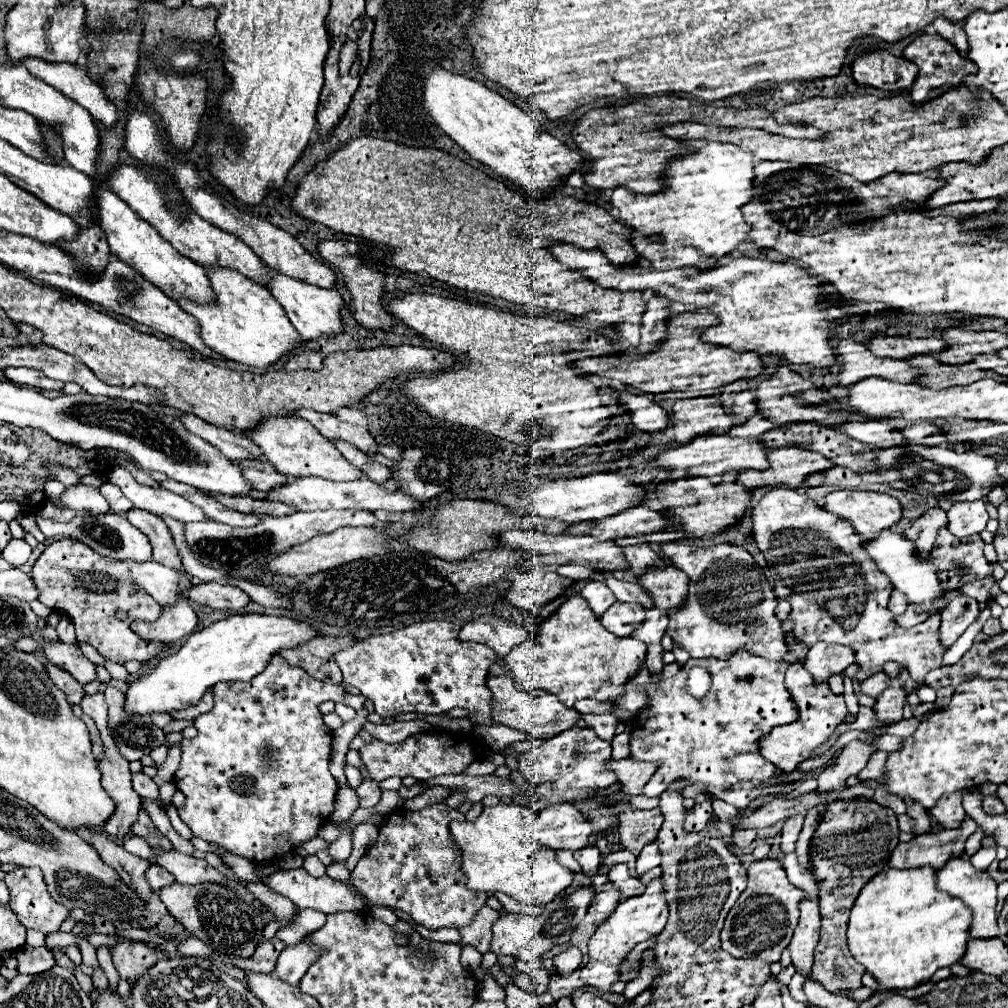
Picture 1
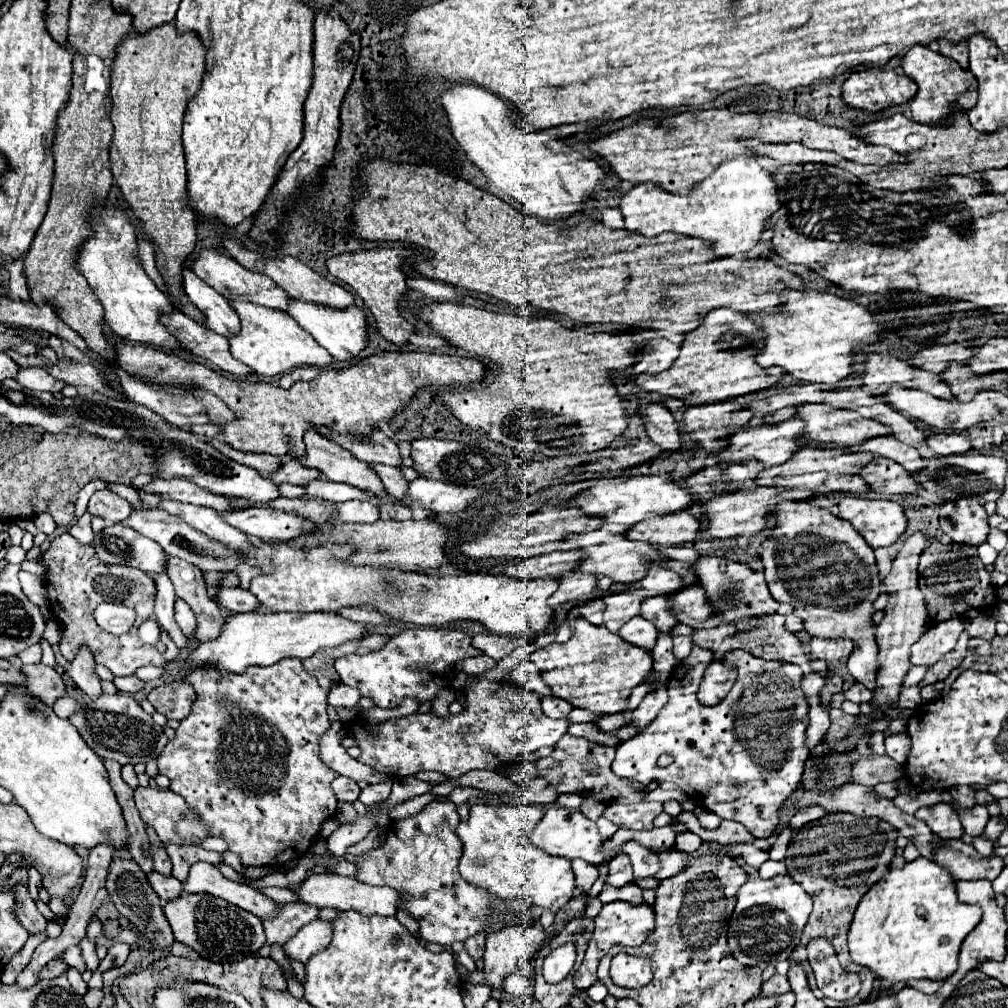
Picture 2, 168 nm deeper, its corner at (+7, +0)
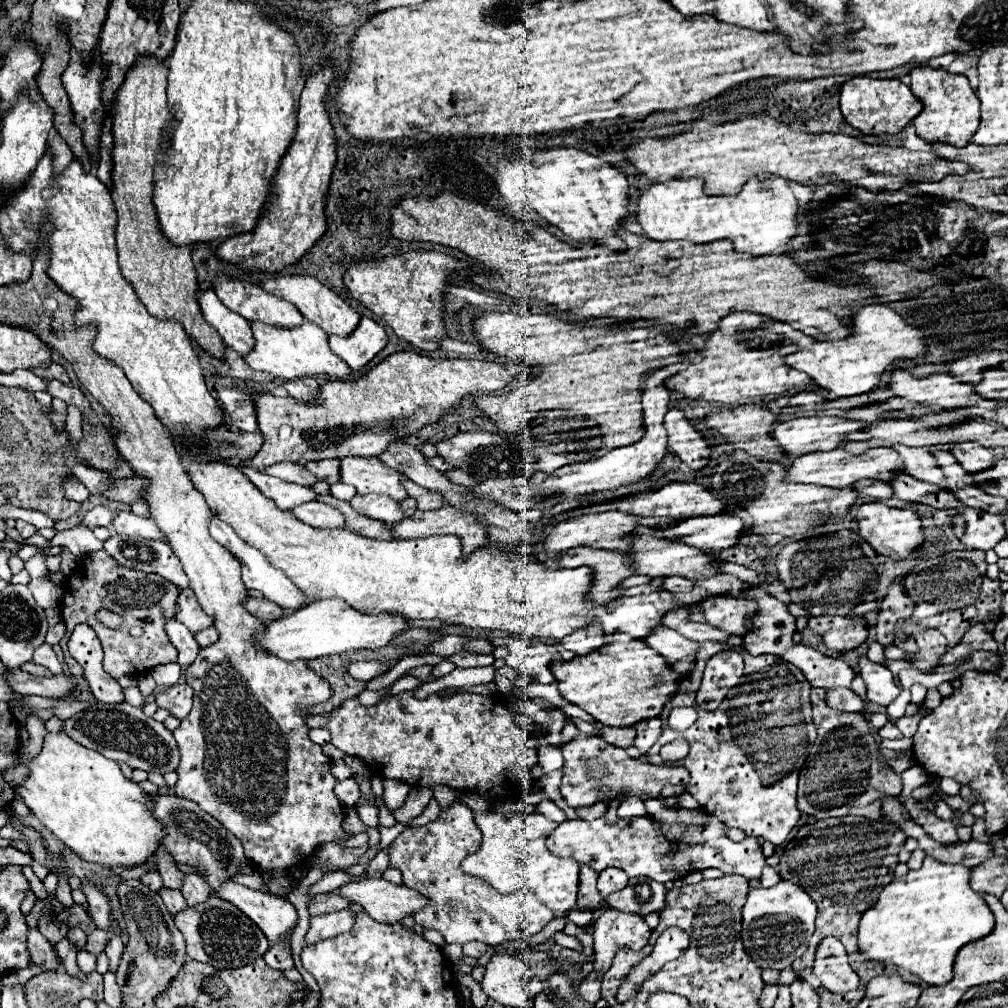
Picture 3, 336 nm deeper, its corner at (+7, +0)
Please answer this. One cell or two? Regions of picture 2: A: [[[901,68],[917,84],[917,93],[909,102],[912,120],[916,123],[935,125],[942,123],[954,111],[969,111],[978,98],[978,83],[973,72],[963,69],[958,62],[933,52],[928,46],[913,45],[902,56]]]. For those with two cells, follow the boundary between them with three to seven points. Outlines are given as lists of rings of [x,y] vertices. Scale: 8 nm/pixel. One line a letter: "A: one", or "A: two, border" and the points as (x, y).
A: one

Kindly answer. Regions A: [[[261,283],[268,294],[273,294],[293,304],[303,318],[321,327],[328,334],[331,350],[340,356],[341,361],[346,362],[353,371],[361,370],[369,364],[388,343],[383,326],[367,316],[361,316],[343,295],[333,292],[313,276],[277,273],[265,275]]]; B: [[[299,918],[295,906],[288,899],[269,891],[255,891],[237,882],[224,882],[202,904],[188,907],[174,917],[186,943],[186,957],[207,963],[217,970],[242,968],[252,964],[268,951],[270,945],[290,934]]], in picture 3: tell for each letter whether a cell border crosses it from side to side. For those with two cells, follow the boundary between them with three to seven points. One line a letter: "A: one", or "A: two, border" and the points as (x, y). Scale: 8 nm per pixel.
A: two, border (362, 316), (354, 330), (348, 335), (328, 335)
B: two, border (213, 894), (227, 899), (238, 907), (256, 925), (270, 944)

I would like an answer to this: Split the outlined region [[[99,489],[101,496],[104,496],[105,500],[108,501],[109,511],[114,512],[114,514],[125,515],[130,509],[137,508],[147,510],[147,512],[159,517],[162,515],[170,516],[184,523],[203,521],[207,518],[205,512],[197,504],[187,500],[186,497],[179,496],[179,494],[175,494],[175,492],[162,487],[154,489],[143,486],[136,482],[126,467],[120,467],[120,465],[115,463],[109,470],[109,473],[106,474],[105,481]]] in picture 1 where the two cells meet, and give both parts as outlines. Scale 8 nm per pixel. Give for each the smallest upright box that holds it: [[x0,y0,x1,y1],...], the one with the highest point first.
[[105,463,206,523],[99,480,134,515]]

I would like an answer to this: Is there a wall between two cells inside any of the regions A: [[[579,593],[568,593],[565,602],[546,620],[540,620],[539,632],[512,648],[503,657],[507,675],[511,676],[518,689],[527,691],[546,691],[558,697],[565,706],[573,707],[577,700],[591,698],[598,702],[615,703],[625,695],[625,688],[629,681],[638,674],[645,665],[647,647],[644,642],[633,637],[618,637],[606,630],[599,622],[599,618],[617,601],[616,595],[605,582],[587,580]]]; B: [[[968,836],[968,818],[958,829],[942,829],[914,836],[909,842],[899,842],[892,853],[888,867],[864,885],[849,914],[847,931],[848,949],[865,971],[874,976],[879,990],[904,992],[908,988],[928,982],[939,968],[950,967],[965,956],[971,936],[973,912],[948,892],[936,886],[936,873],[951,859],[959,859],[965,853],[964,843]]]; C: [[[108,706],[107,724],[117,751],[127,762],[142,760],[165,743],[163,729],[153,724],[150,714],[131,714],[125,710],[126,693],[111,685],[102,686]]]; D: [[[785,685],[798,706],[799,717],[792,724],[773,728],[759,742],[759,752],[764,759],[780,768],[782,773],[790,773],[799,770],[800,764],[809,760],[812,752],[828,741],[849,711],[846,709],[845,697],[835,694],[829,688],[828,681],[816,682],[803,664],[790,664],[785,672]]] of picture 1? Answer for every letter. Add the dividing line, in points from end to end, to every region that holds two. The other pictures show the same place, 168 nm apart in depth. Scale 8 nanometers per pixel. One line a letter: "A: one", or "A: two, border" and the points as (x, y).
A: two, border (579, 592), (588, 606), (598, 619)
B: two, border (888, 867), (904, 869), (920, 865), (930, 865), (936, 871)
C: one
D: one

